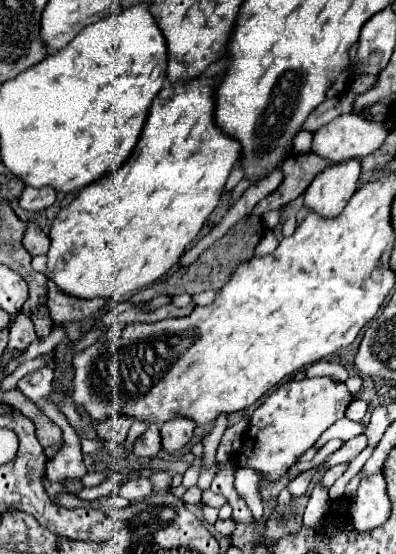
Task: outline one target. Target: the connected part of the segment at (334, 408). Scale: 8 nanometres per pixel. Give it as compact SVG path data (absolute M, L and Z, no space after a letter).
M304 378L284 382L274 390L262 406L258 406L250 418L250 430L246 432L244 448L238 454L238 466L260 470L268 480L278 480L296 458L314 446L320 434L340 420L352 402L344 382L330 378Z

